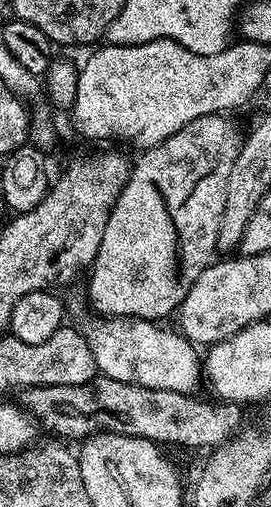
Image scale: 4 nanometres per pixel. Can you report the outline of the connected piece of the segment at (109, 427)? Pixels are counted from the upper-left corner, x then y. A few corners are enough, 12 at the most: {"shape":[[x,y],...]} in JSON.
{"shape":[[115,382],[26,388],[20,407],[61,436],[142,436],[212,450],[240,404]]}

